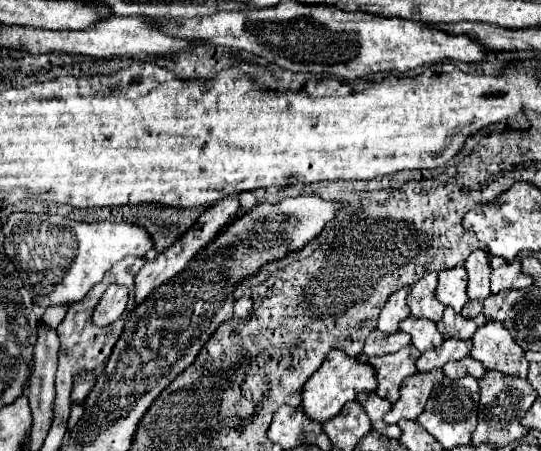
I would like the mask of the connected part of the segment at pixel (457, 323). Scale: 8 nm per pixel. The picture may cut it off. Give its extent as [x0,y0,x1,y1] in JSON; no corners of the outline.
[437,307,487,339]

